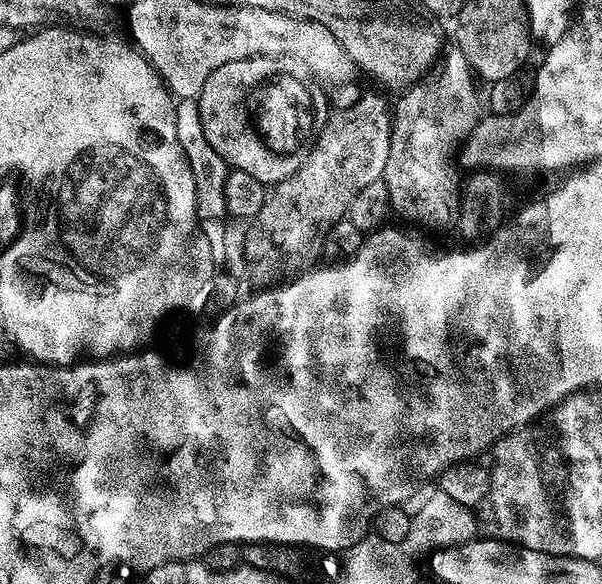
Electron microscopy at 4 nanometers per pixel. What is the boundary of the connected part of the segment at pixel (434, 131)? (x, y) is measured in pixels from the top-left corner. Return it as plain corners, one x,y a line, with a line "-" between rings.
451,47
446,57
440,58
438,73
429,71
415,85
410,85
391,109
393,130
389,144
389,158
383,178
389,188
389,204
409,221
422,221
425,225
445,225
454,220
455,202
459,197
459,181
453,178
453,169
448,163
449,155
458,143
464,142
483,116
483,97
477,94
478,82
473,68
467,63
461,49

